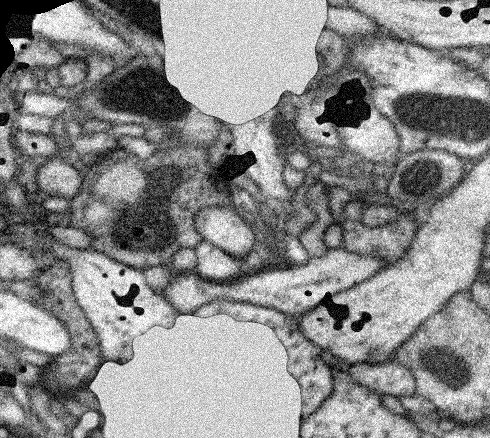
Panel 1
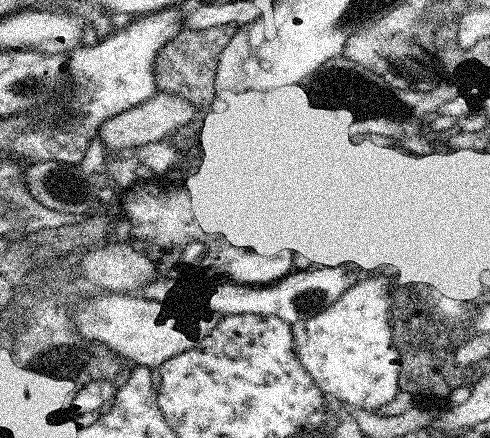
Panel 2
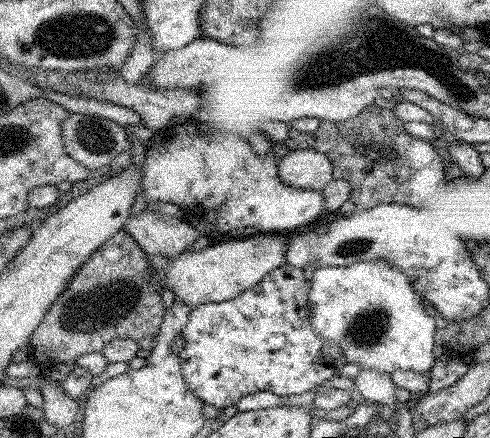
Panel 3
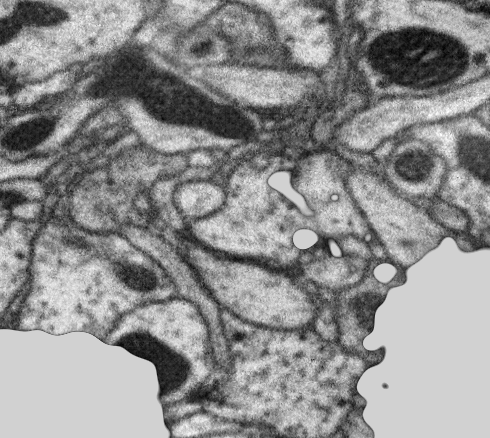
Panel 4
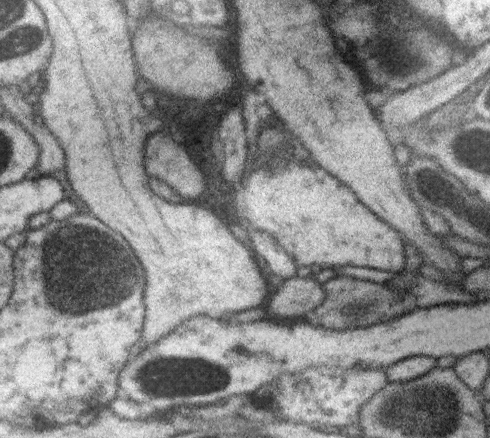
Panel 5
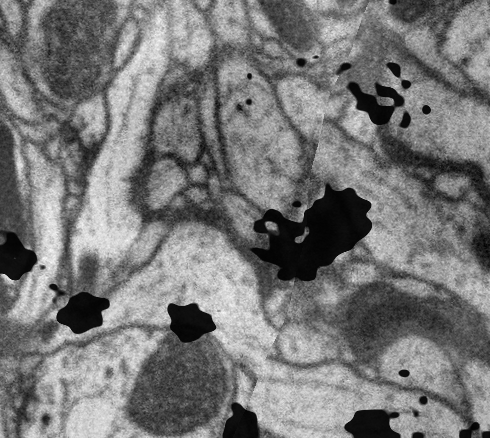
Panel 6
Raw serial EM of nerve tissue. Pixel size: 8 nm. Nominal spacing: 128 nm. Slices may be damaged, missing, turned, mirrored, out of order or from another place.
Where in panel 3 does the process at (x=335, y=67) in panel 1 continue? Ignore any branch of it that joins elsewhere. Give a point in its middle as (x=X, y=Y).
(x=232, y=14)

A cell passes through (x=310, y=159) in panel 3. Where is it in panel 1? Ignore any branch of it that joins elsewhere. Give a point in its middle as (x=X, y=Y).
(x=221, y=228)

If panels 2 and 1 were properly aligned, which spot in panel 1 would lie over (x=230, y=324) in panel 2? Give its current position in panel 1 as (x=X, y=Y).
(x=258, y=316)

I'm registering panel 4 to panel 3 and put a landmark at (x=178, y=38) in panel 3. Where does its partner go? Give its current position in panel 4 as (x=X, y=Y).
(x=325, y=67)

